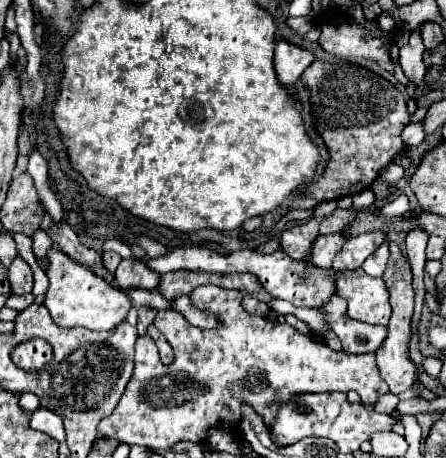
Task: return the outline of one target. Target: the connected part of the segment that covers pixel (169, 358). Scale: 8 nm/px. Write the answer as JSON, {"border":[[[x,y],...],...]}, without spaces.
{"border":[[[153,324],[149,326],[149,332],[147,332],[147,334],[157,342],[161,362],[163,362],[163,364],[171,364],[171,362],[173,362],[173,348],[171,348],[171,344],[165,340],[165,336],[163,336],[163,334],[159,334],[159,330],[157,330],[157,328],[153,328]]]}

